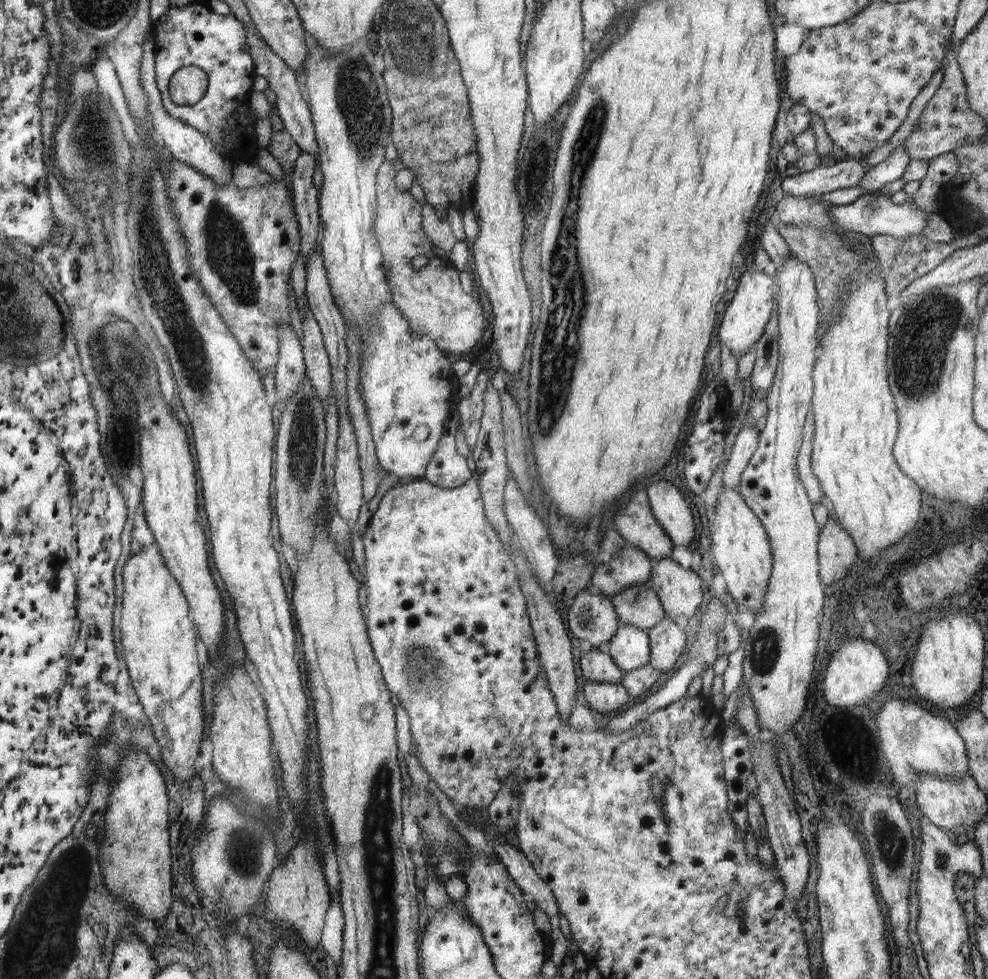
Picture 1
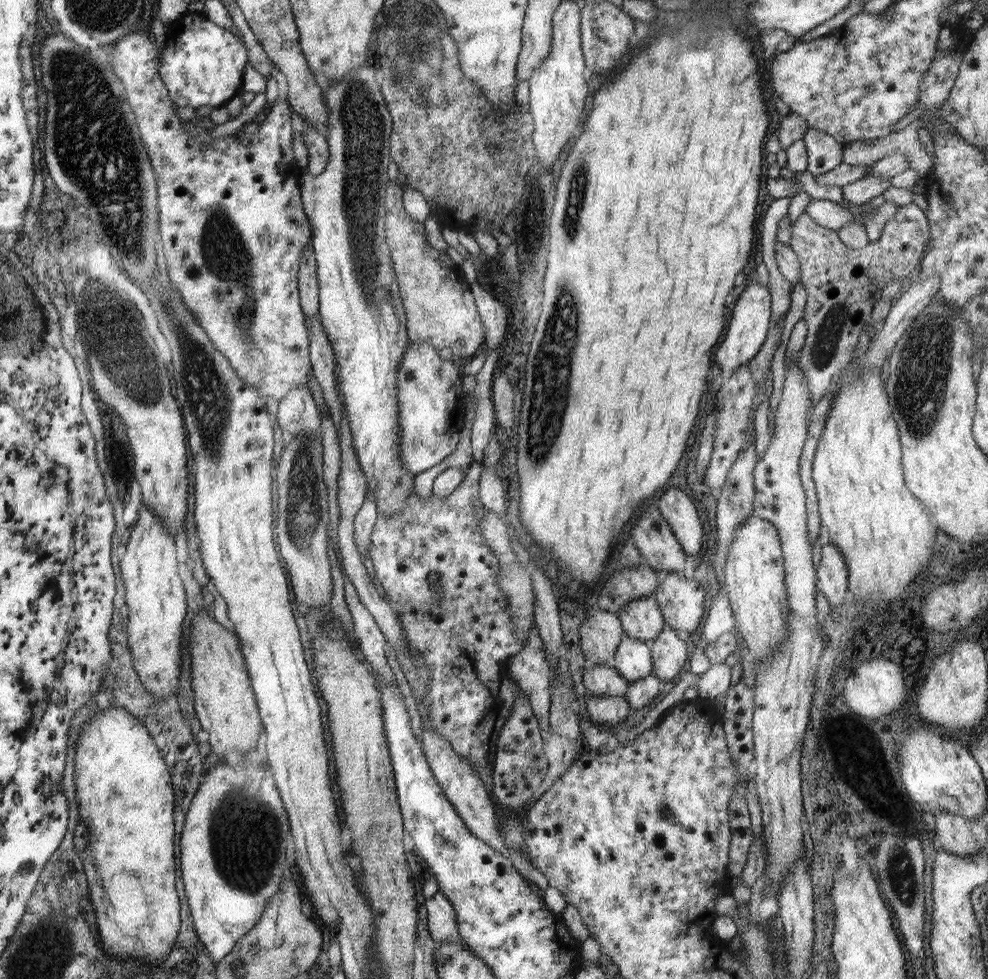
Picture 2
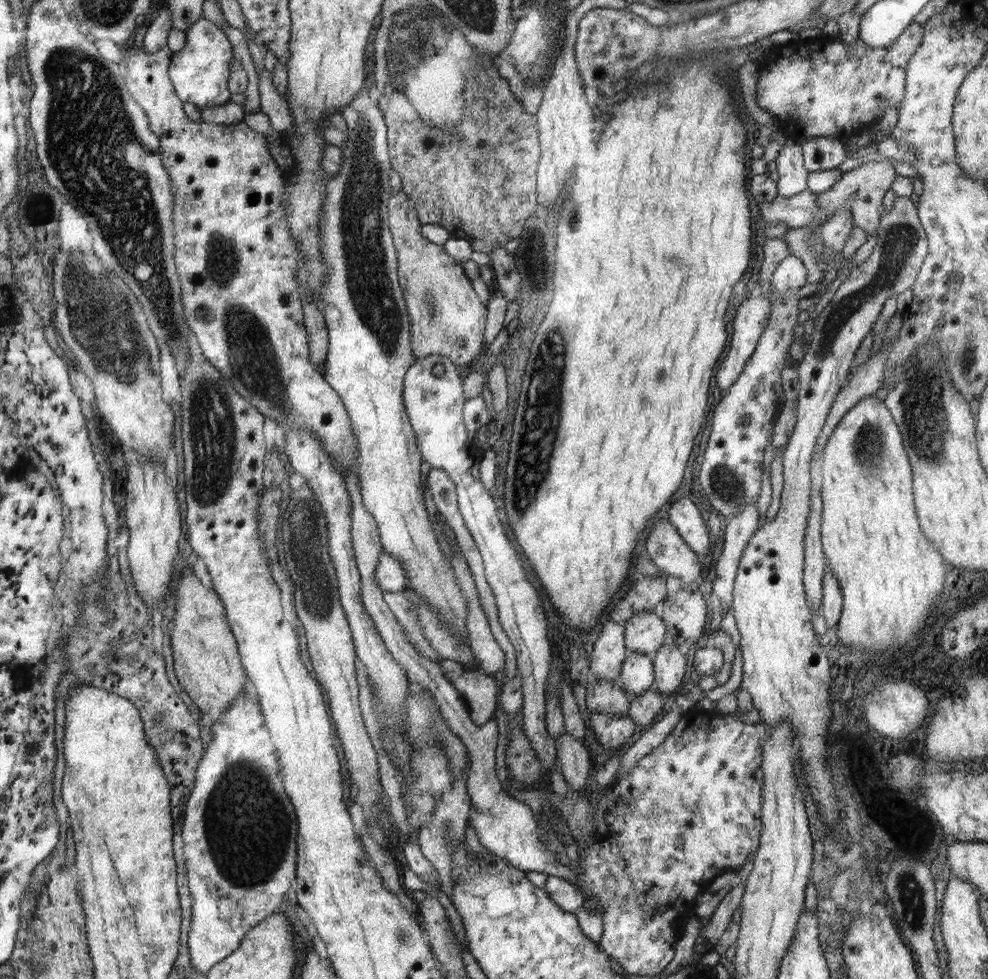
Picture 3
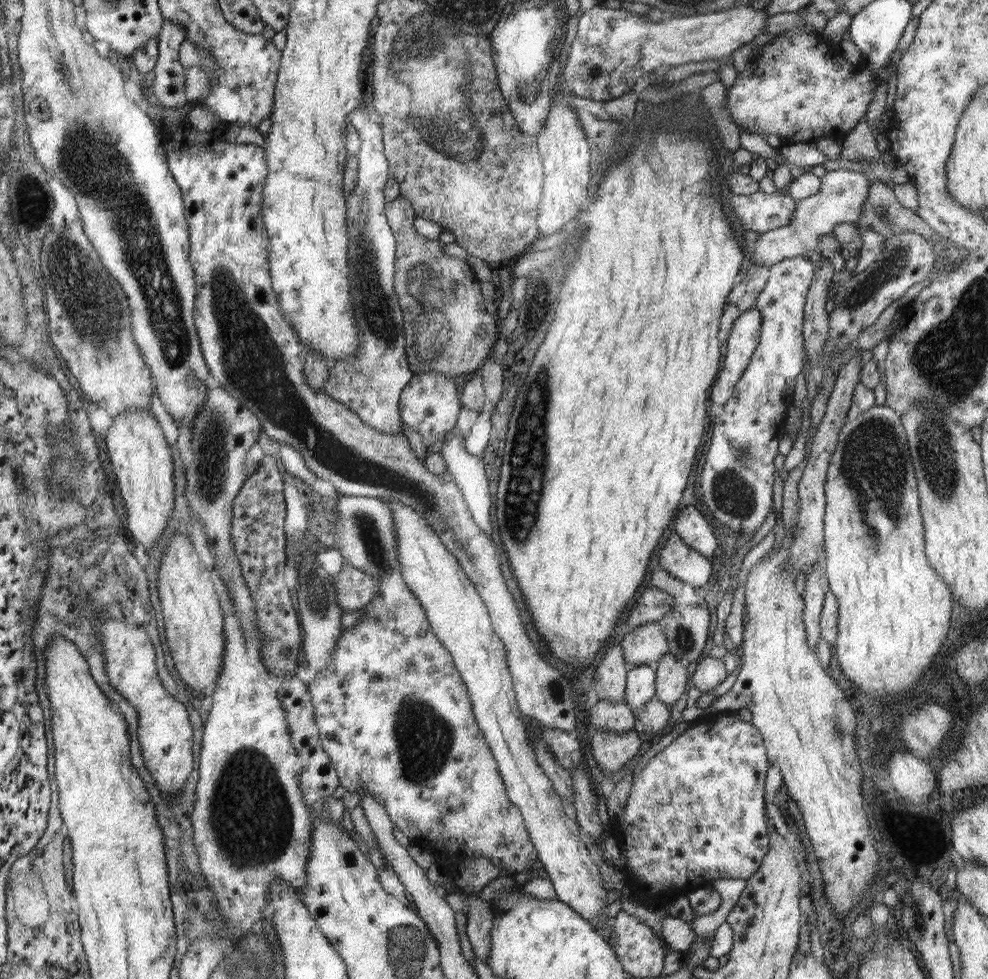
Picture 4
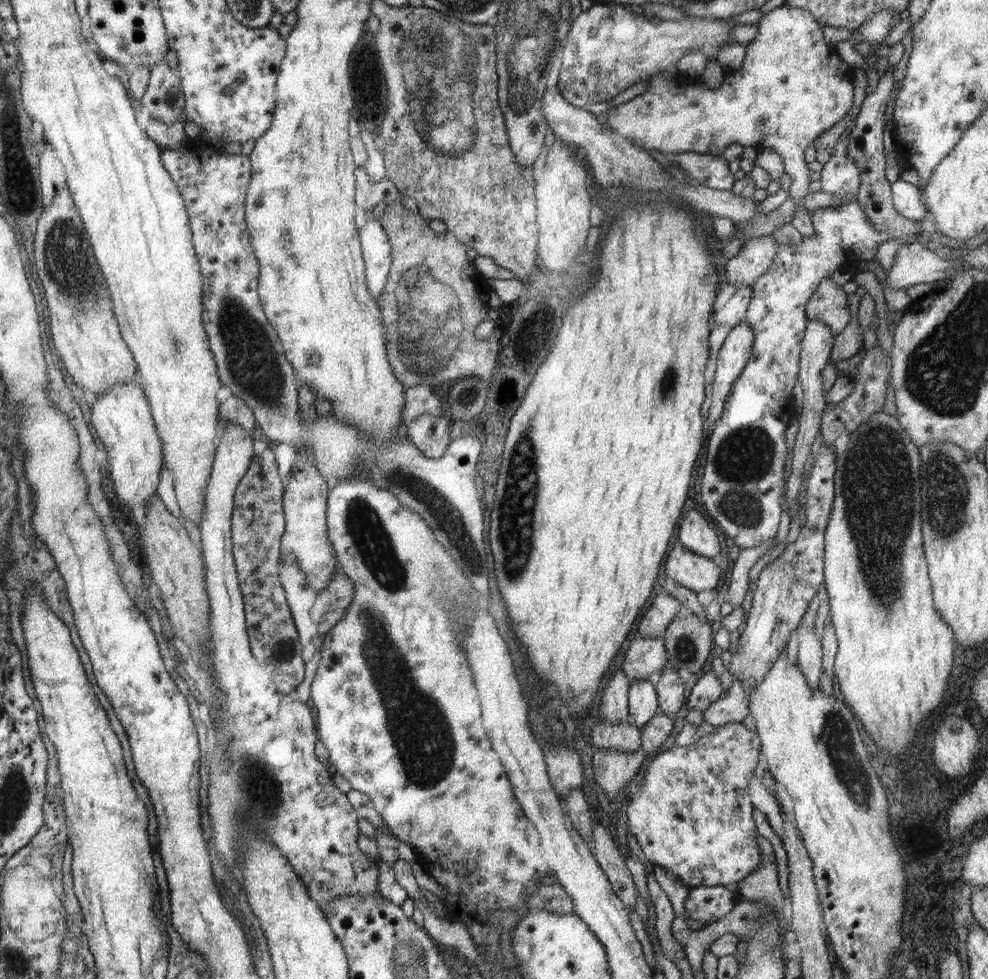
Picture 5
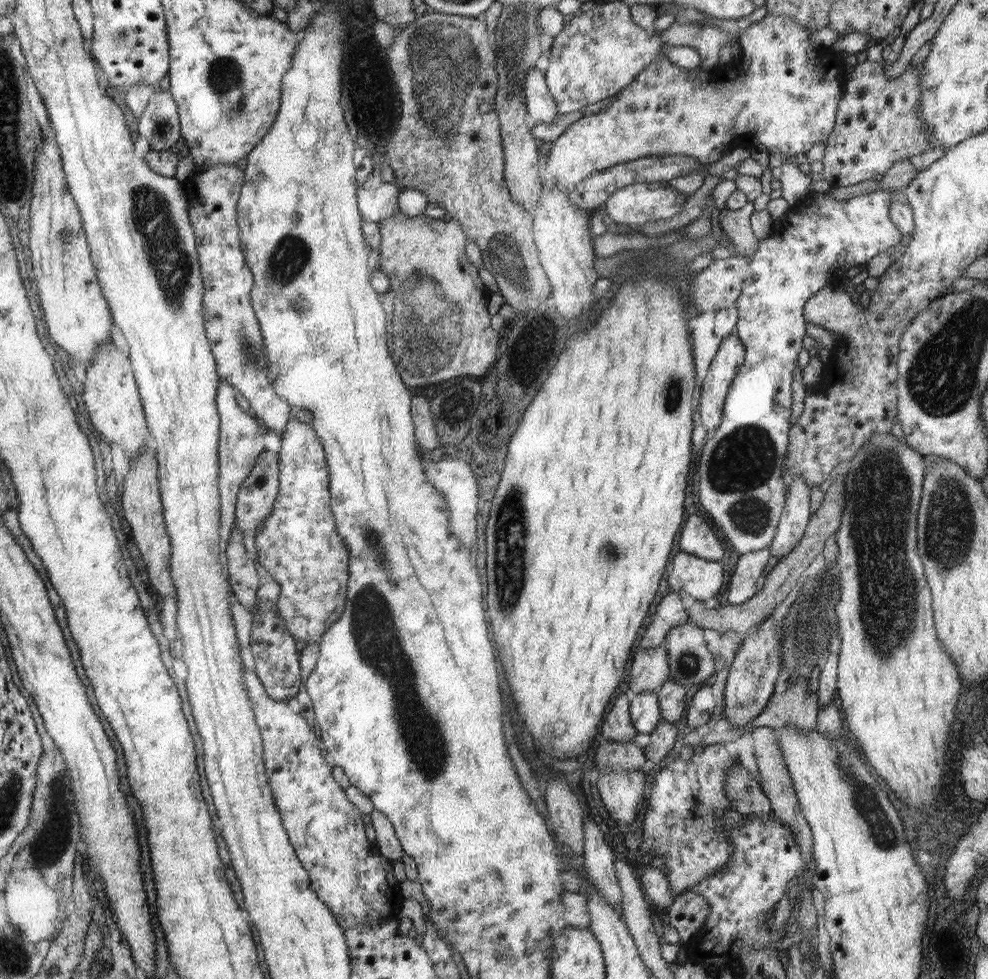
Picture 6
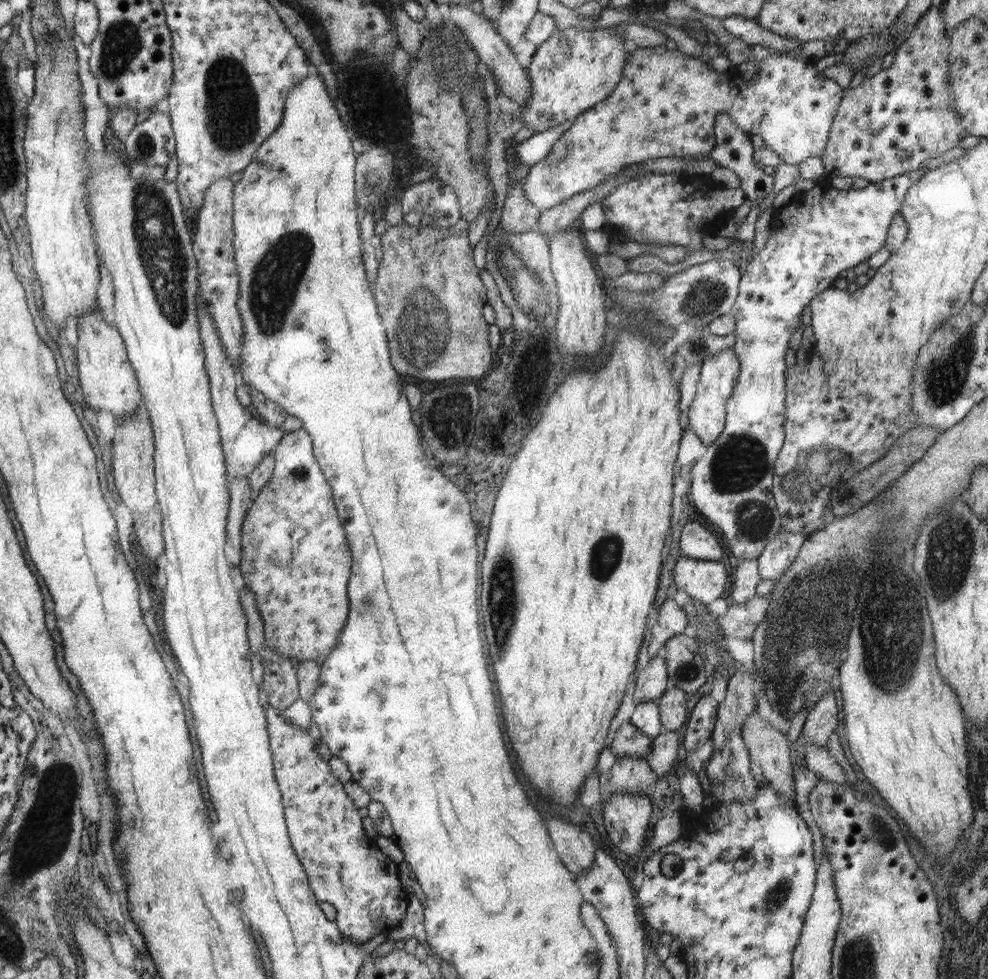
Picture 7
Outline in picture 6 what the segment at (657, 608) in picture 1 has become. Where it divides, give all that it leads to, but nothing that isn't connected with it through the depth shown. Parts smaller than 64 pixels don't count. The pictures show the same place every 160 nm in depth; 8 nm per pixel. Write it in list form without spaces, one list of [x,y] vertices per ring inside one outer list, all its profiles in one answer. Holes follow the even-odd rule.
[[[660,644],[656,648],[642,648],[634,653],[628,680],[631,695],[657,690],[671,678],[667,648]]]

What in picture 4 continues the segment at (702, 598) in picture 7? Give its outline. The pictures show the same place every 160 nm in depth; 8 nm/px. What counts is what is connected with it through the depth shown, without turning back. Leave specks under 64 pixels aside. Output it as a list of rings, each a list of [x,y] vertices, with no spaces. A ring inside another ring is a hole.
[[[671,532],[664,548],[658,554],[659,565],[682,583],[699,589],[708,584],[712,576],[712,564],[696,549],[690,548],[676,532]]]

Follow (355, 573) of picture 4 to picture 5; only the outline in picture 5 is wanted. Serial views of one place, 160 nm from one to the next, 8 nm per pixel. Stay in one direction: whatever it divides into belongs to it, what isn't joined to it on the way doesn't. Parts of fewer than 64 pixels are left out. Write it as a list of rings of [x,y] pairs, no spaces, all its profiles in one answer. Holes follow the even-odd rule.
[[[339,567],[330,585],[316,595],[309,613],[320,636],[332,631],[344,616],[353,599],[353,586],[349,576]]]

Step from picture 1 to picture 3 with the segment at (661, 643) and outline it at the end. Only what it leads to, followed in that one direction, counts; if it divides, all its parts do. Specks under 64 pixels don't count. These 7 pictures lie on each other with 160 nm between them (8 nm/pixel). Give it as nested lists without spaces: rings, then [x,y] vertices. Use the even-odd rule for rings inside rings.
[[[667,639],[666,643],[654,654],[654,665],[657,675],[655,690],[670,694],[682,686],[688,662],[684,654],[680,652],[680,646],[675,642]]]

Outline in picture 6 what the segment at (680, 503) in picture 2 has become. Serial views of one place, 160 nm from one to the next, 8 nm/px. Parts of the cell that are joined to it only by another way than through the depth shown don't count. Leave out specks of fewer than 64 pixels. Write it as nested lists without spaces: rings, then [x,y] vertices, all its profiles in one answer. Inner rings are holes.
[[[690,516],[682,528],[681,538],[678,540],[680,551],[689,553],[704,560],[722,560],[724,548],[718,536],[712,532],[710,524],[700,516]]]

